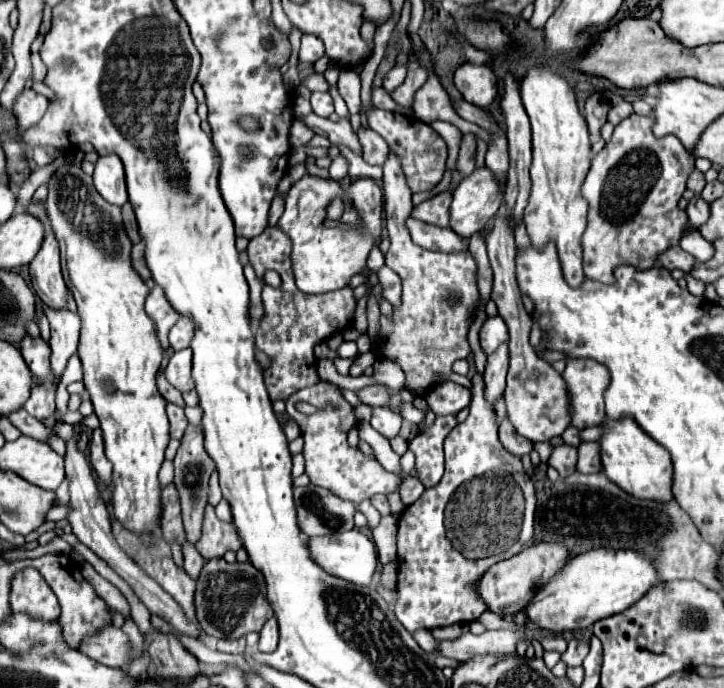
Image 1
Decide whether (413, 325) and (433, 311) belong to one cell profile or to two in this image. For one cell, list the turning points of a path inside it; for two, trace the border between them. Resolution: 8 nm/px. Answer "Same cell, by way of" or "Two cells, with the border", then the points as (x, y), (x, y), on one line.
Same cell, by way of (421, 311)

